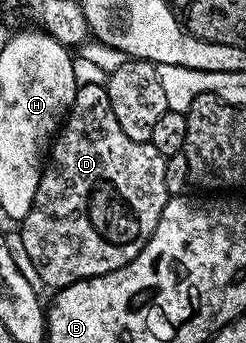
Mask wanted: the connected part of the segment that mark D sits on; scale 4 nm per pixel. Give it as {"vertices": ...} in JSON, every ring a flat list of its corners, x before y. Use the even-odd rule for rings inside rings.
{"vertices":[[79,85,72,107,50,148,40,176,32,211,19,224,20,243,36,270,35,278,51,289,69,287,90,277,105,275,125,267,150,241,162,209,170,198,166,189,166,156,151,141,130,141,114,117,105,85]]}

